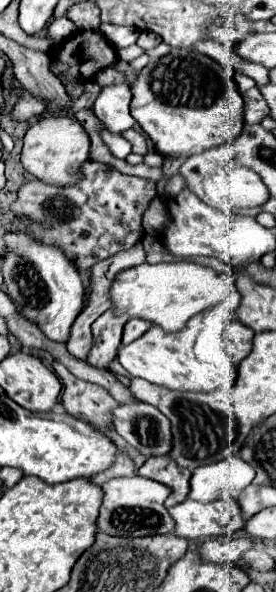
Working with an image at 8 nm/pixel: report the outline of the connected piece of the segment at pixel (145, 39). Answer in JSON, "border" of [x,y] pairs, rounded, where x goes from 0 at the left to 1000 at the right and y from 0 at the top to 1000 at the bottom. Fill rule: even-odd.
{"border":[[[514,54],[500,71],[493,71],[507,81],[558,81],[580,74],[580,61],[572,57],[551,57],[551,54]]]}

